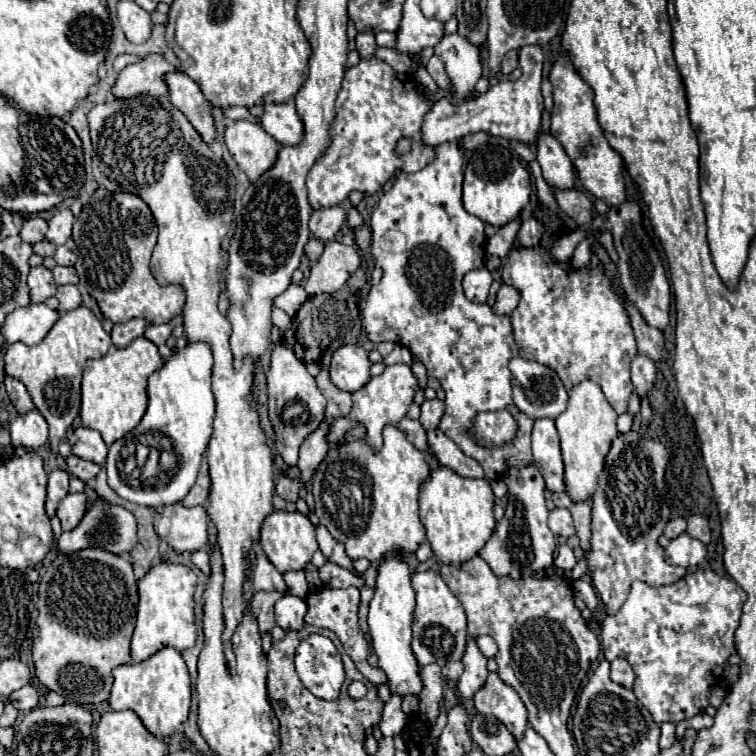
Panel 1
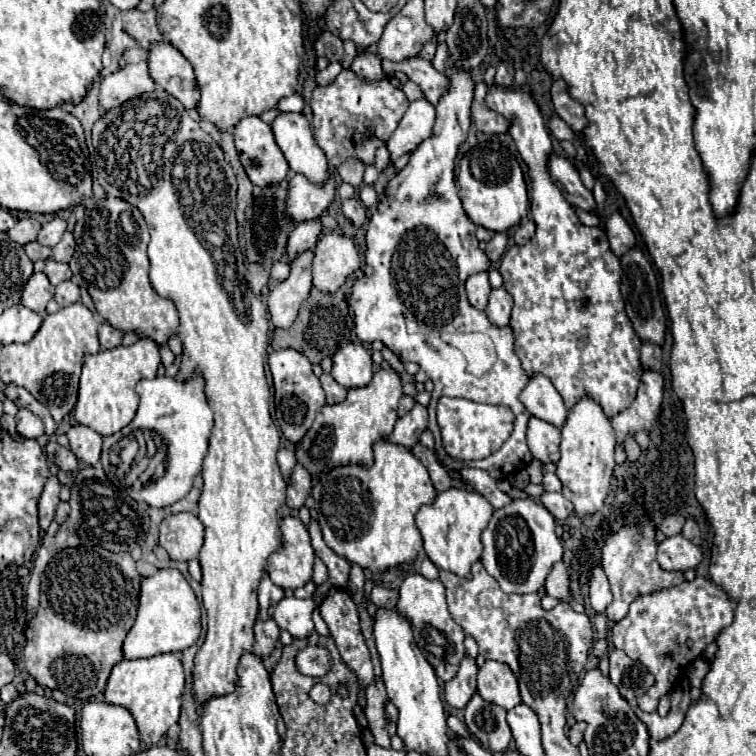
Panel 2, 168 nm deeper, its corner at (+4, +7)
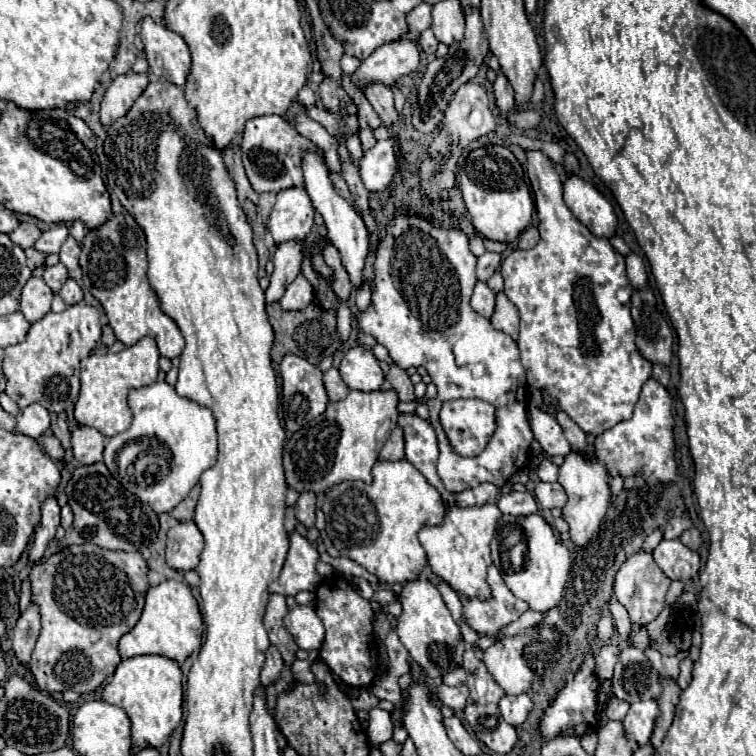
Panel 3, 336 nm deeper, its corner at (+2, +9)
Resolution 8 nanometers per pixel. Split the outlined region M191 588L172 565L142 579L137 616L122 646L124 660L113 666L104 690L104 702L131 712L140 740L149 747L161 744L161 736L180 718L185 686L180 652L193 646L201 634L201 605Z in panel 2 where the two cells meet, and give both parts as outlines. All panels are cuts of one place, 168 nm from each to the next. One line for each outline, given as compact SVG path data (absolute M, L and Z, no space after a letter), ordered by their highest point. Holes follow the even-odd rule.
M172 565L165 570L159 567L154 576L142 579L137 616L122 646L124 659L180 653L197 642L201 634L201 605L191 588L183 574Z
M166 653L142 659L124 659L111 669L104 690L104 702L123 706L135 719L140 740L147 746L163 742L161 736L173 724L177 726L182 709L185 673L180 653Z

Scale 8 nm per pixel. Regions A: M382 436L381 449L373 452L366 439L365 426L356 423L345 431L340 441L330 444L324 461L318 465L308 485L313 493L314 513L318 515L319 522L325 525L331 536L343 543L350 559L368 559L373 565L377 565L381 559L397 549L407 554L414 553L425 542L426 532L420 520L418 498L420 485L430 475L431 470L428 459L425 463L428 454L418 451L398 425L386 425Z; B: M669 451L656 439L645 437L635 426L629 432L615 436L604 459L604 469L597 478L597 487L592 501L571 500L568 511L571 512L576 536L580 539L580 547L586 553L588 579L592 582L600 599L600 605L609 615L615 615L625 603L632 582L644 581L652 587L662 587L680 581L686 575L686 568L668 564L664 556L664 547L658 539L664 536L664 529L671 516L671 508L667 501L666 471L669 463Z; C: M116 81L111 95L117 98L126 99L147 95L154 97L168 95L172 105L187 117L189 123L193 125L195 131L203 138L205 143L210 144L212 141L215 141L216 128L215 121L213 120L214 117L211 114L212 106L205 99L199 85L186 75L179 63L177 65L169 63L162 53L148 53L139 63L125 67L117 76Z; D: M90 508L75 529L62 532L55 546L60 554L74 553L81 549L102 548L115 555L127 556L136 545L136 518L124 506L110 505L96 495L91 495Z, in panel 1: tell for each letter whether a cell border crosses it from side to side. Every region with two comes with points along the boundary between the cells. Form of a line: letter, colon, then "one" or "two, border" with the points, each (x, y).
A: one
B: two, border (590, 502), (590, 537), (586, 553)
C: two, border (183, 72), (180, 70), (170, 72), (164, 78), (168, 94)
D: one

